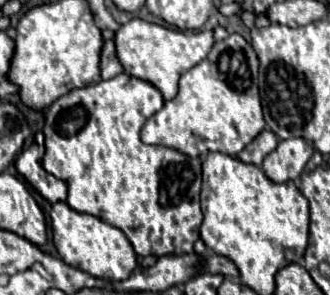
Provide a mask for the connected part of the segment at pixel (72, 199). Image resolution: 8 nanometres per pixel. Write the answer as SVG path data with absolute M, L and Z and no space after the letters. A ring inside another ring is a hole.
M120 73L116 75L114 79L108 79L108 81L100 81L96 85L90 85L90 87L82 87L82 89L72 89L68 95L60 97L58 101L54 101L48 111L46 111L46 123L44 123L44 145L46 145L46 153L44 153L44 159L42 159L42 165L48 173L52 173L54 177L66 181L68 185L68 205L78 211L78 213L88 213L88 215L94 215L114 227L118 227L120 231L124 231L124 235L128 237L128 241L132 243L134 251L140 255L140 257L146 257L146 255L156 255L156 257L162 257L162 255L170 255L170 253L192 253L194 249L194 241L200 237L200 225L202 225L202 211L200 211L200 159L198 157L188 157L176 149L164 149L164 147L158 147L158 145L144 145L140 141L140 127L146 123L146 119L150 115L154 115L156 111L160 111L164 105L164 99L162 99L162 93L148 81L142 81L142 79L136 79L128 73Z

